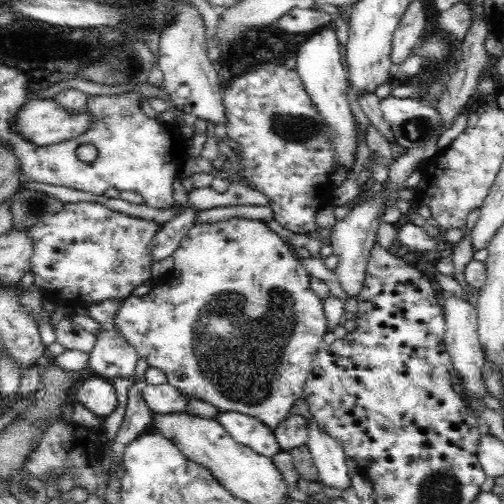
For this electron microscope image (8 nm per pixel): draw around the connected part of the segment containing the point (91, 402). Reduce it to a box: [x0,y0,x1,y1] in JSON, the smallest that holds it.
[76,374,118,417]

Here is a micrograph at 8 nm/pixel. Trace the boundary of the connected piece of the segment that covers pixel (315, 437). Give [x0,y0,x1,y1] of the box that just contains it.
[306,418,351,490]

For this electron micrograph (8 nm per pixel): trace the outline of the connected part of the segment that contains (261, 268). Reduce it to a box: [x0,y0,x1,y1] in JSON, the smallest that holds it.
[114,216,328,431]

